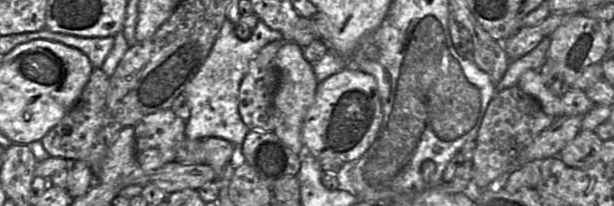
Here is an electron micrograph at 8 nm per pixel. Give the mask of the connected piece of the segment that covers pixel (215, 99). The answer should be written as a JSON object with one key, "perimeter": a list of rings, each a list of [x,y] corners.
{"perimeter":[[[225,19],[211,51],[199,71],[186,85],[183,94],[190,107],[190,117],[185,121],[185,135],[191,140],[219,137],[231,142],[236,151],[232,155],[233,167],[237,168],[246,159],[241,154],[243,141],[250,129],[239,113],[238,95],[241,81],[249,69],[250,61],[267,44],[282,40],[283,35],[268,27],[262,20],[252,30],[247,40],[240,40],[235,34],[235,24]]]}

